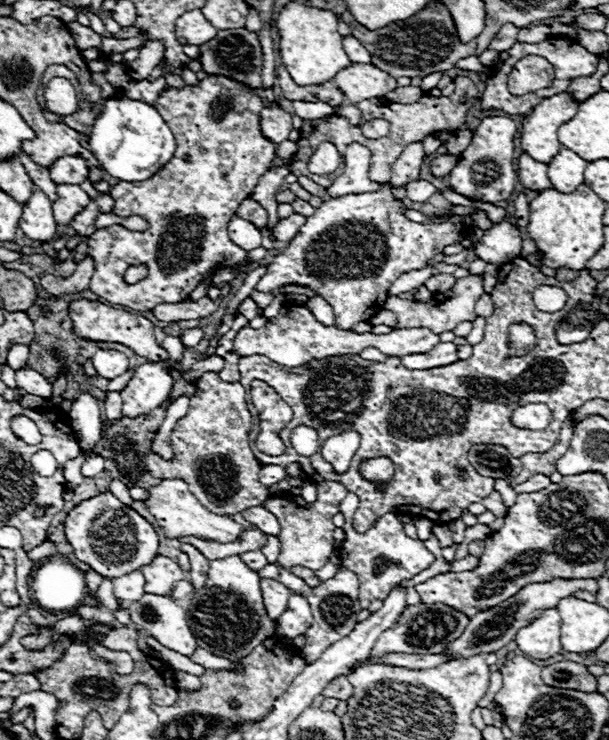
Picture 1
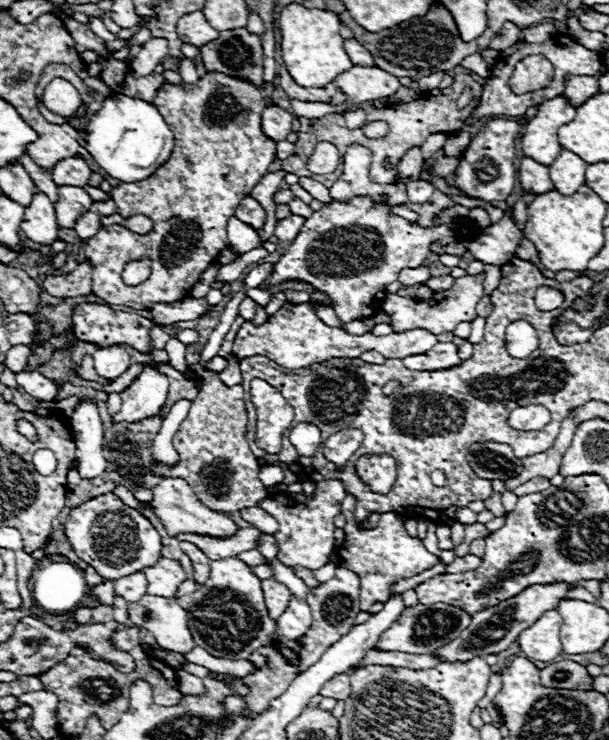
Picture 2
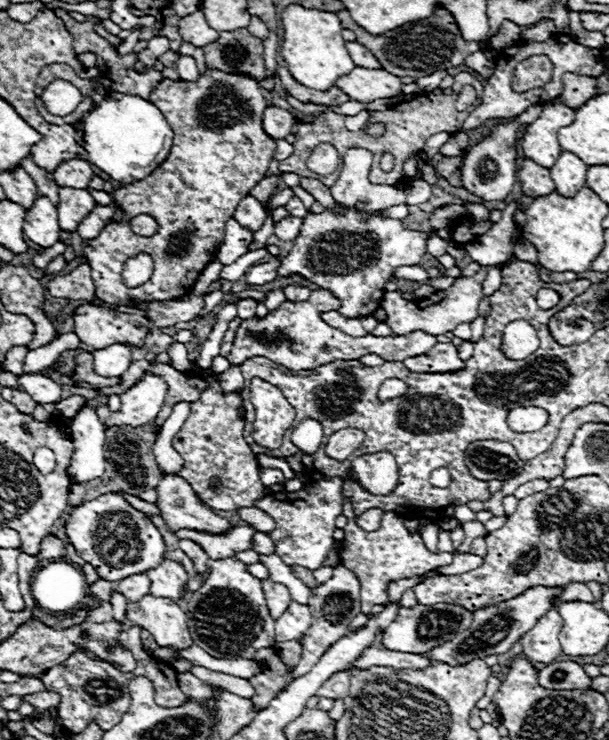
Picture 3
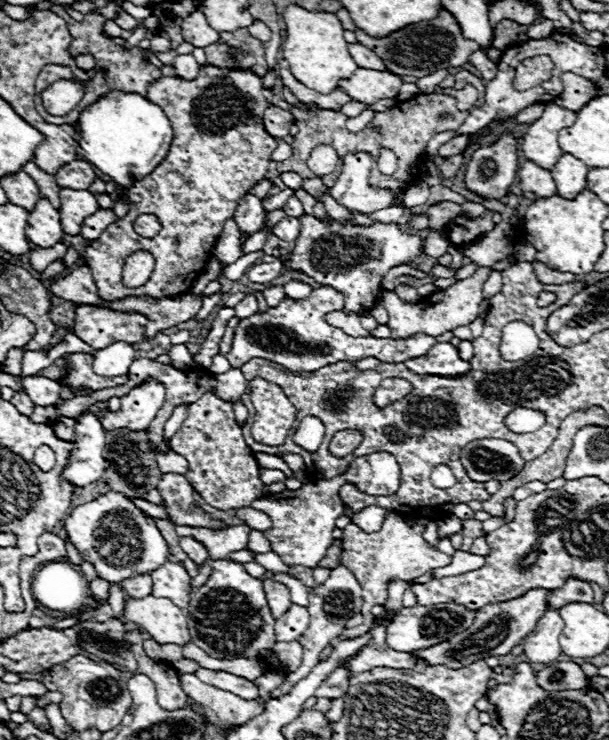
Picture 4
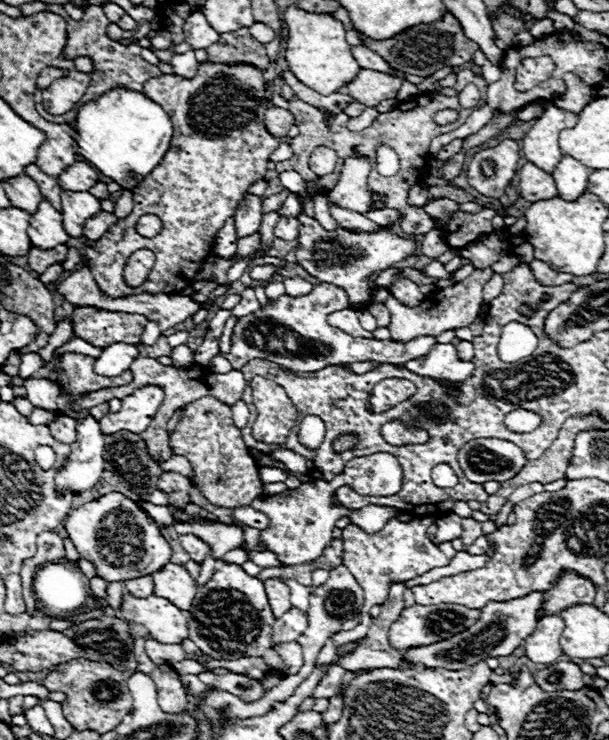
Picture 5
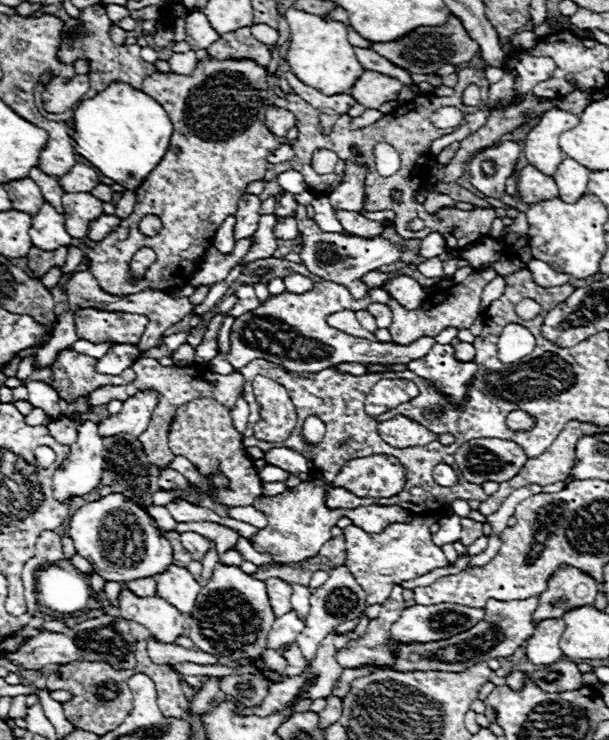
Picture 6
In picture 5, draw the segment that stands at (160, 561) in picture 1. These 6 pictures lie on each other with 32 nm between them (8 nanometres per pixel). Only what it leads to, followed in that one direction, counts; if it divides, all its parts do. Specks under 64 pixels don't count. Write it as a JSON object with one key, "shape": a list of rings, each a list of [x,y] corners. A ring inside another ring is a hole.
{"shape":[[[168,562],[164,568],[152,574],[152,580],[156,596],[164,596],[166,600],[172,600],[172,604],[176,604],[178,608],[190,610],[198,586],[184,566]]]}

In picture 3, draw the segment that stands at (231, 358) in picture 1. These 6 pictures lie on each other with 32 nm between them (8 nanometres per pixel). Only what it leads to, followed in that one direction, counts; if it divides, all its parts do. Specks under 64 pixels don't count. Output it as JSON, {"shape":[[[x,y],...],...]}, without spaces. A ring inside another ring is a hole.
{"shape":[[[230,364],[230,368],[222,374],[218,374],[218,380],[222,384],[224,390],[234,390],[234,388],[244,388],[244,378],[242,378],[242,372],[238,366]]]}

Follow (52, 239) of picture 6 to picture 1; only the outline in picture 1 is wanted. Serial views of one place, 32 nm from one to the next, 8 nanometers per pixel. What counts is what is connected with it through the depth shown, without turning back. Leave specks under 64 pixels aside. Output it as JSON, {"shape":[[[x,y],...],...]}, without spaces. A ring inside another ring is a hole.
{"shape":[[[36,186],[30,200],[22,206],[20,230],[34,240],[48,242],[56,236],[56,220],[52,216],[52,202]]]}

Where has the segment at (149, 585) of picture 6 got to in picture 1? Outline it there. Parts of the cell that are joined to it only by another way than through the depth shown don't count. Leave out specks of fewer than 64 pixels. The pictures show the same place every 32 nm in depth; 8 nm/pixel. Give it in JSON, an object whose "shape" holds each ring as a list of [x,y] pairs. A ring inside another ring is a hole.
{"shape":[[[140,570],[128,572],[128,576],[118,576],[112,580],[114,596],[124,602],[136,602],[144,596],[144,576]]]}

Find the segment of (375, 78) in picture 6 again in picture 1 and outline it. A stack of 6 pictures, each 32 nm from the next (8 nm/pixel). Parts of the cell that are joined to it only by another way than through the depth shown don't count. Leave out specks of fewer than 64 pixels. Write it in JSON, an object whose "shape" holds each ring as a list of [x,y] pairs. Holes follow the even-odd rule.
{"shape":[[[352,62],[348,68],[340,70],[334,76],[334,84],[344,92],[346,100],[358,104],[374,96],[386,96],[396,88],[396,80],[372,64]]]}

